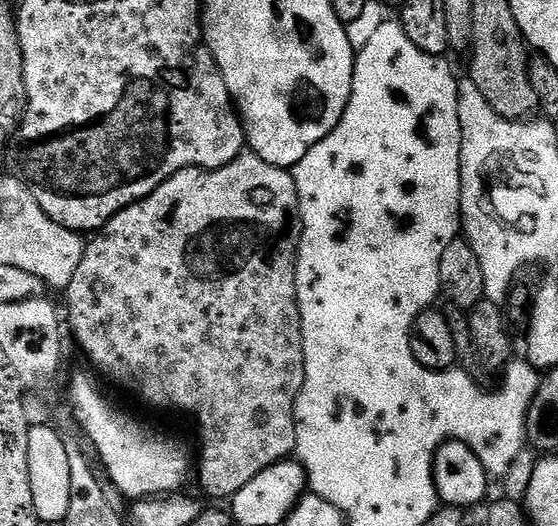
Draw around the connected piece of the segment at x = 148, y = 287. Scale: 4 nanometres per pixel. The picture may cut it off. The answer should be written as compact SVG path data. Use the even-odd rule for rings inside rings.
M249 149L243 150L242 154L235 157L231 163L215 171L206 171L202 167L185 167L185 169L176 172L172 177L168 177L168 181L164 181L159 185L151 195L144 197L138 203L133 203L131 207L126 207L120 213L116 213L116 217L112 217L107 221L102 226L102 230L97 232L91 239L94 240L91 243L89 240L85 244L80 265L76 265L76 273L72 273L72 281L64 289L64 295L66 295L66 313L64 309L64 315L66 319L67 317L70 318L70 331L74 334L79 349L86 354L87 361L91 363L89 366L103 380L105 380L104 378L111 379L116 386L131 391L136 398L143 399L148 406L155 407L158 411L179 411L182 415L191 415L194 418L194 423L198 426L198 443L202 446L202 456L199 459L197 456L196 459L196 483L198 479L203 493L210 498L210 501L222 501L218 499L229 501L233 499L236 493L240 493L240 489L244 489L244 485L248 485L248 481L252 481L252 477L256 477L256 473L264 473L264 469L268 469L272 464L280 463L283 459L293 456L295 454L294 442L296 441L294 406L298 400L300 389L304 385L304 337L302 336L302 322L300 321L298 294L296 293L296 265L298 264L298 242L302 240L302 224L298 218L298 190L296 189L293 174L285 167L277 167L268 161L264 161Z

